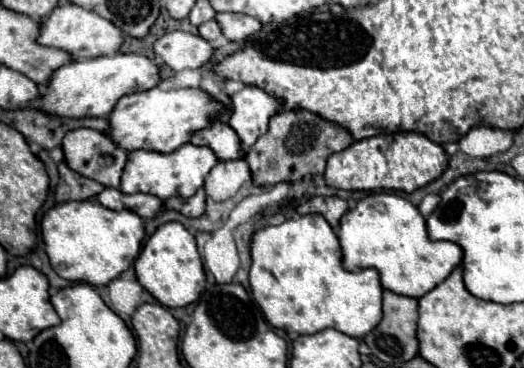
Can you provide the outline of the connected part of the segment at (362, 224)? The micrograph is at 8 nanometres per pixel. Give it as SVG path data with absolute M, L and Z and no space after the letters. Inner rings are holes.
M377 191L357 201L357 205L341 217L337 237L341 243L343 269L361 271L373 267L379 271L383 289L415 299L445 281L463 259L459 245L451 241L429 241L419 209L407 199L387 191Z

